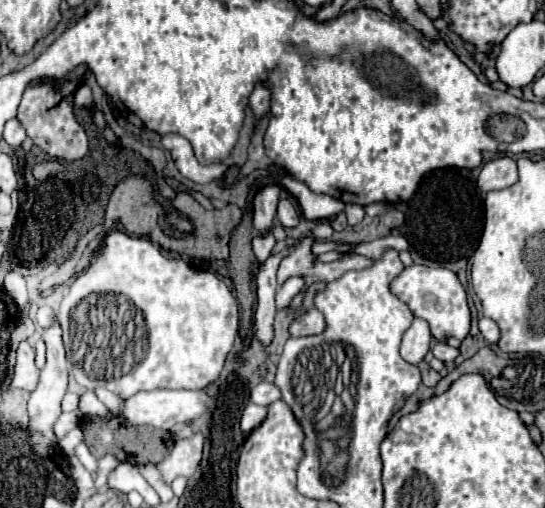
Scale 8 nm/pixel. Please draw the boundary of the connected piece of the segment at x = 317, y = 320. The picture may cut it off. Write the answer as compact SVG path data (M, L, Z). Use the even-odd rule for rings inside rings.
M311 309L303 317L299 317L297 321L291 323L291 335L293 337L319 335L325 331L325 327L327 327L327 323L325 323L323 313L319 313L319 309Z

